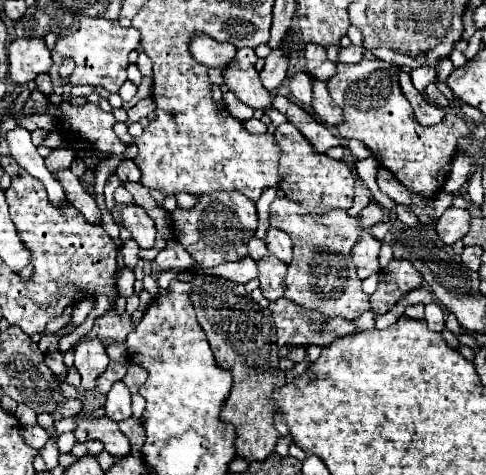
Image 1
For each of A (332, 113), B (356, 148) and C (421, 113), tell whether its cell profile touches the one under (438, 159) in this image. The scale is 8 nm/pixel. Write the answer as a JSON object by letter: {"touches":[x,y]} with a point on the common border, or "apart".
{"A":{"touches":[336,105]},"B":{"touches":[362,143]},"C":{"touches":[412,106]}}

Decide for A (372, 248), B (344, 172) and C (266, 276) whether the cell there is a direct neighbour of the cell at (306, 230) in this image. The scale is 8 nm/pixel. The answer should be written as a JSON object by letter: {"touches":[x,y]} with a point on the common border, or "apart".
{"A":{"touches":[351,258]},"B":{"touches":[313,211]},"C":{"touches":[283,281]}}

